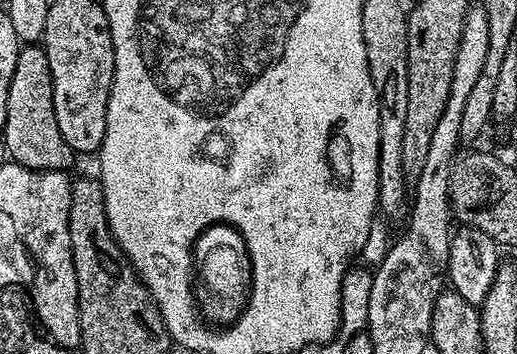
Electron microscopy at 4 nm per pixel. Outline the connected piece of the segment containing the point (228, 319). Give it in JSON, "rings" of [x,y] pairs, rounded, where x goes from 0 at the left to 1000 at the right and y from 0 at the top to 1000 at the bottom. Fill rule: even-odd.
{"rings":[[[418,630],[375,686],[371,732],[379,746],[375,839],[391,898],[410,924],[443,924],[468,893],[484,847],[487,757],[472,669],[443,630]]]}

